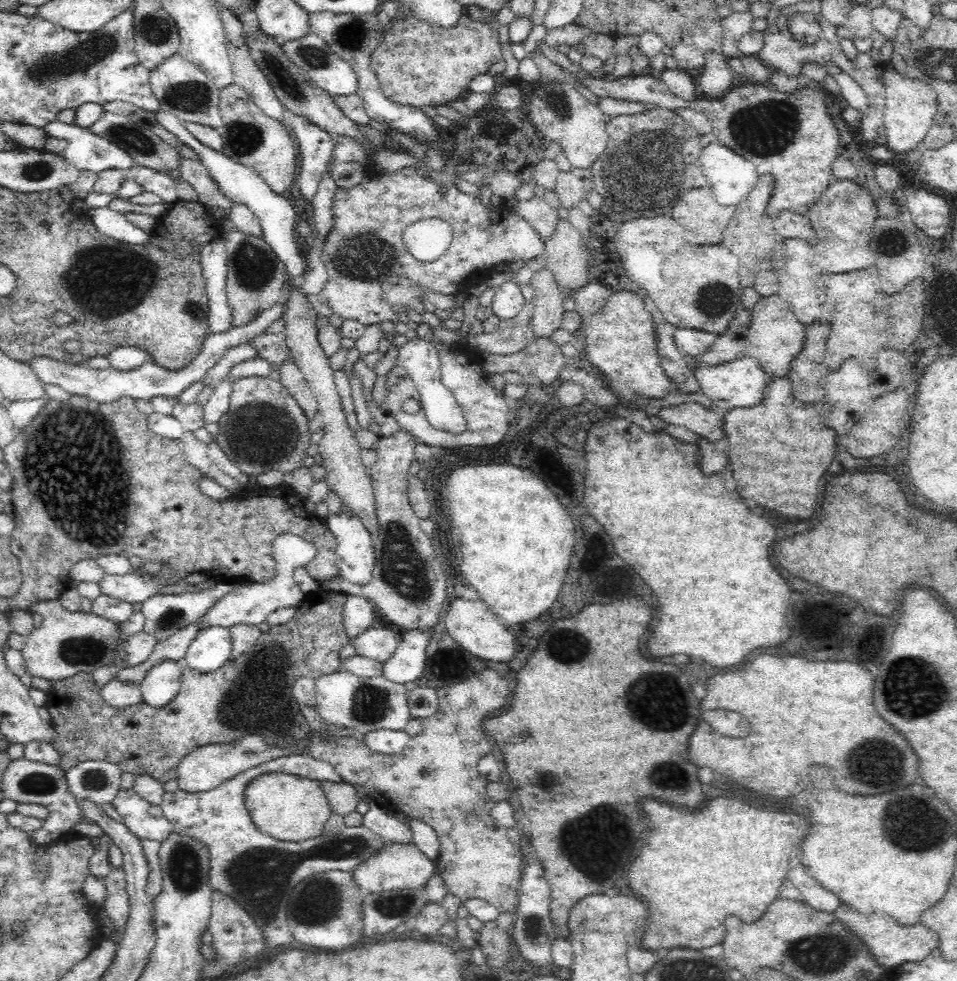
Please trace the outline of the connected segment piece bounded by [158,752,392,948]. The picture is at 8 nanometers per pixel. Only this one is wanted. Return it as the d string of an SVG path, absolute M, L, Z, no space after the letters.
M304 752L300 754L290 754L288 756L278 756L274 760L262 762L258 766L250 767L248 770L237 774L234 778L222 782L220 786L214 787L214 790L206 792L187 793L177 789L174 792L164 792L162 800L158 803L166 819L172 824L174 834L188 836L197 842L203 844L208 850L208 859L210 859L209 882L210 887L221 890L224 894L230 895L261 927L265 934L266 947L286 946L293 940L293 936L287 923L287 914L289 911L289 900L291 890L307 877L317 873L329 872L331 870L341 870L345 872L354 872L354 868L361 862L366 862L375 854L386 850L392 843L382 839L374 832L364 826L356 828L345 828L340 834L322 834L317 838L312 838L304 842L282 842L263 834L252 823L252 816L245 805L246 787L255 778L266 773L284 773L294 774L302 778L309 778L315 781L330 781L342 783L344 778L328 762L316 760Z

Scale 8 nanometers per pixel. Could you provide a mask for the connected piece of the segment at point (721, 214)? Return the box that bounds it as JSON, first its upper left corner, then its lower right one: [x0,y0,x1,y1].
[674,186,736,244]

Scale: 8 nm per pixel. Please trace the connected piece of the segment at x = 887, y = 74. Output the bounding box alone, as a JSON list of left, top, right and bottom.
[880,67,938,157]

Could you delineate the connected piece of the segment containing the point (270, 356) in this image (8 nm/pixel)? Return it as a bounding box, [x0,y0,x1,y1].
[250,318,293,365]

